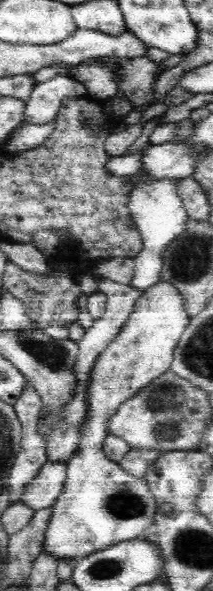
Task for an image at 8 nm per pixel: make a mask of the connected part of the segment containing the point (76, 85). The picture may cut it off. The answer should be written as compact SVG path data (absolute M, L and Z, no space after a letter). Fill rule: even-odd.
M55 76L37 84L25 103L24 122L29 124L45 124L54 122L59 114L63 98L79 98L87 96L87 87L67 76Z

